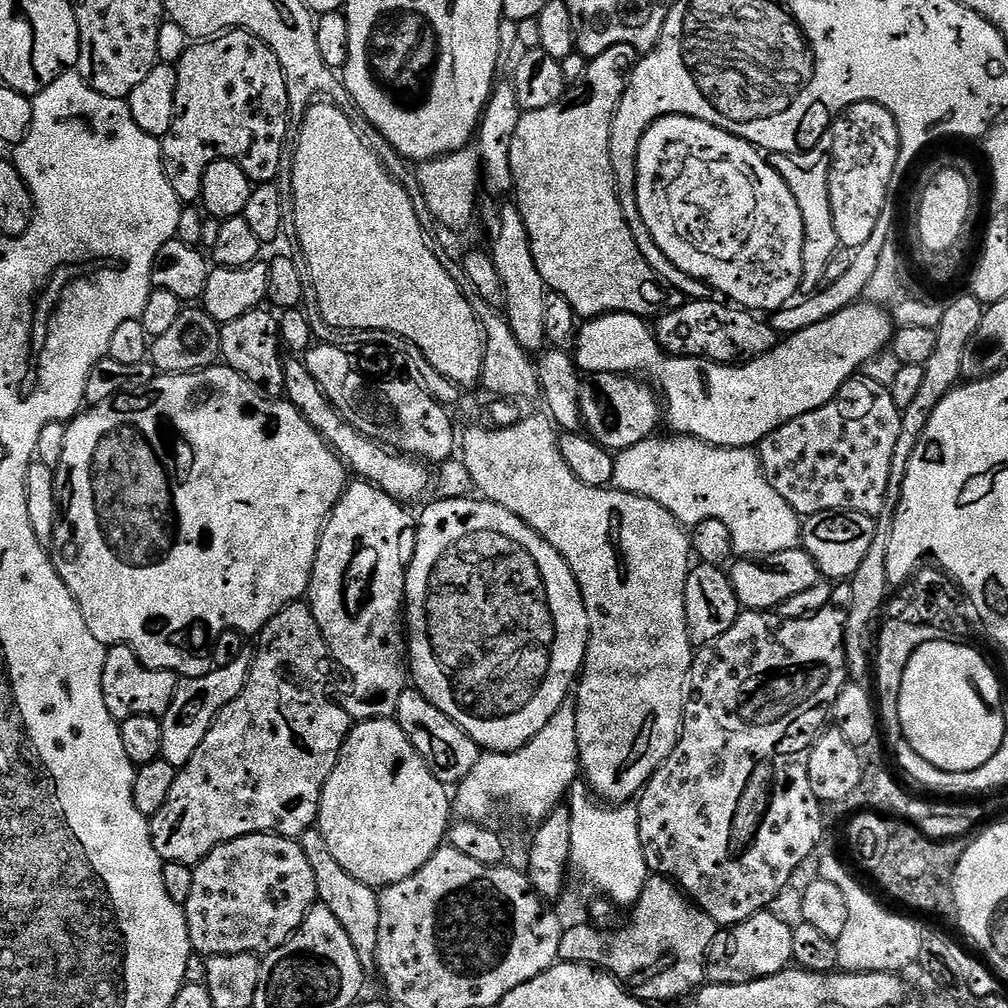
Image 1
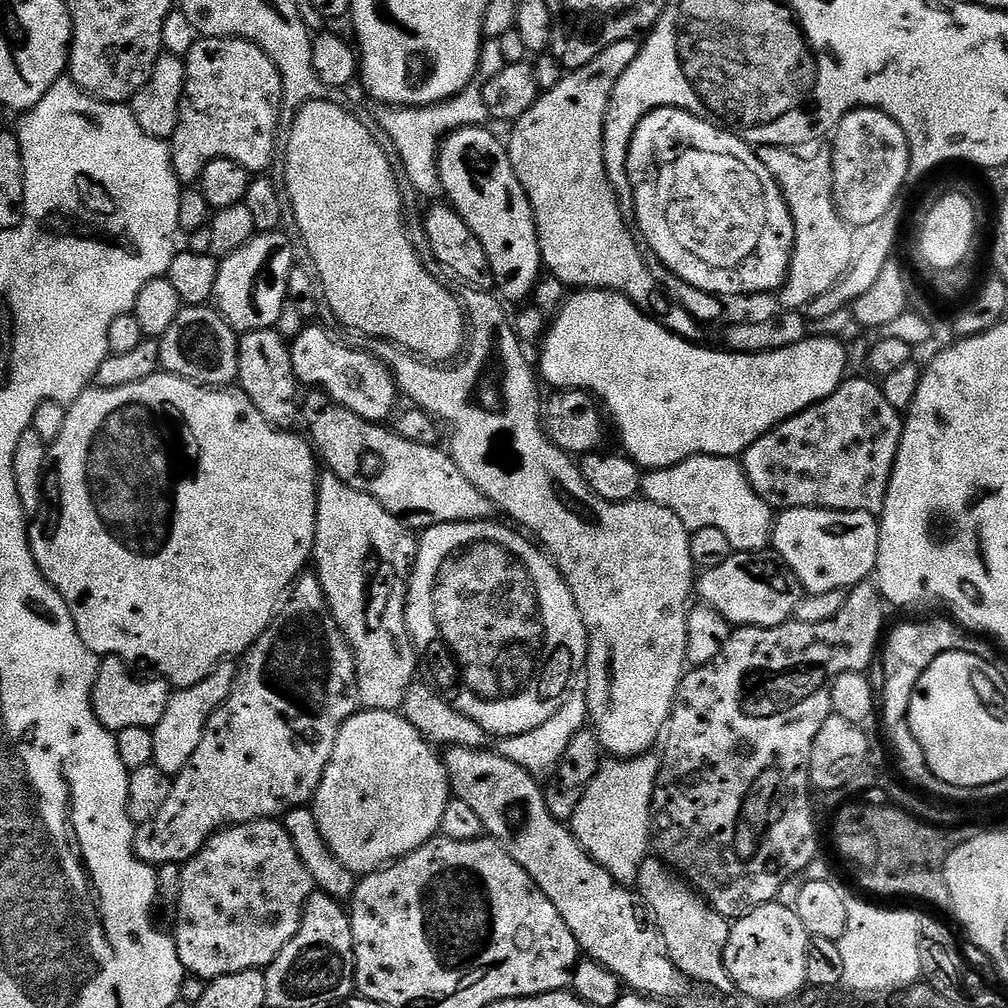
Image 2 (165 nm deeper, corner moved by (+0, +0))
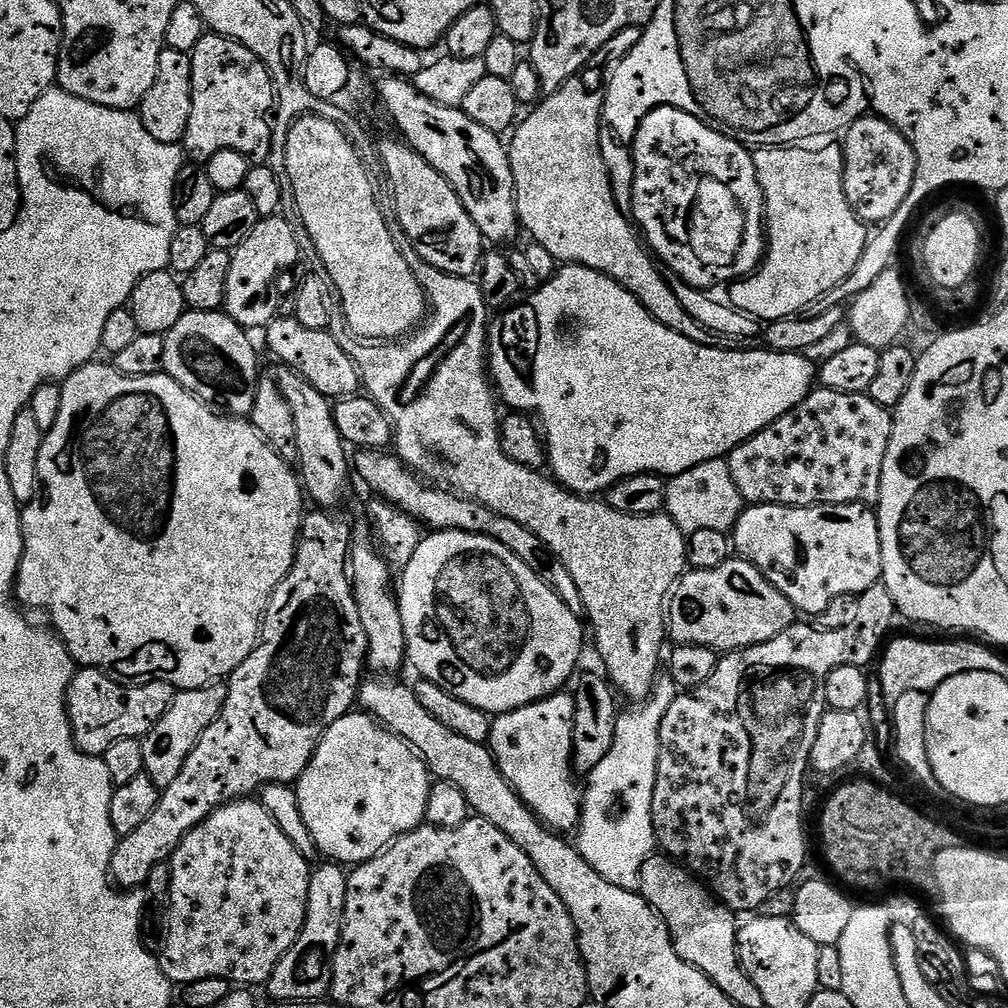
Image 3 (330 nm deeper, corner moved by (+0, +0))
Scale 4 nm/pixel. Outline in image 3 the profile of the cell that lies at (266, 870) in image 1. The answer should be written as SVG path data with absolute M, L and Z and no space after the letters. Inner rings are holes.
M245 798L224 804L218 810L211 812L201 824L194 826L194 830L190 830L184 835L182 842L176 847L176 853L171 858L170 867L172 877L170 878L170 894L166 901L168 937L164 940L164 949L158 952L160 968L166 974L166 978L176 986L198 982L198 978L222 978L232 986L267 985L278 966L278 962L286 954L286 950L290 950L290 946L294 946L294 942L302 930L306 918L308 895L310 894L310 878L314 871L309 860L302 854L298 854L294 842L290 842L290 838L286 838L286 834L282 834L278 822L274 822L274 818L270 818L270 814L266 814L266 810L260 804L259 799Z

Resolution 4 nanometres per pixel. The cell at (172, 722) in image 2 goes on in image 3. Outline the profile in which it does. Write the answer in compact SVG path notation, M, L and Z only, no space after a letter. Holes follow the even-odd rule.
M224 682L207 684L204 688L185 688L177 691L174 702L170 702L170 710L162 714L162 718L143 737L144 770L161 790L170 786L178 774L182 774L182 766L186 766L186 758L194 750L198 738L218 718L222 706L226 702L228 685Z

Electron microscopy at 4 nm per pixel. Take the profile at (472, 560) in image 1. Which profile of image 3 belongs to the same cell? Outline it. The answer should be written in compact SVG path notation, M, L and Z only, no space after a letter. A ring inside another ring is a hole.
M436 530L421 539L418 550L414 550L414 558L410 558L410 562L403 565L402 572L404 577L401 580L399 577L398 580L398 599L402 630L408 647L406 660L409 665L416 667L417 677L434 682L434 686L442 686L442 690L454 694L454 698L462 698L462 702L470 702L470 706L478 706L478 710L499 714L513 712L527 704L544 700L547 696L554 696L565 687L564 683L568 679L571 681L577 675L576 663L579 662L580 651L584 648L584 632L586 636L581 617L576 616L574 610L570 610L570 606L566 606L566 602L562 602L562 598L558 598L558 594L554 594L554 590L550 590L550 586L546 586L546 582L542 582L542 578L538 578L538 574L534 574L534 570L530 570L526 562L522 562L522 558L510 554L510 550L502 546L502 542L473 532Z

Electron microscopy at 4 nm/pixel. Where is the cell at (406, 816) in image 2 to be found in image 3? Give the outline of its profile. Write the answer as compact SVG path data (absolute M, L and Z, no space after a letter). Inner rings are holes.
M353 710L324 731L311 762L294 787L302 819L314 837L317 853L329 861L355 866L374 858L397 838L425 823L426 798L433 783L428 765L405 740L363 711Z

